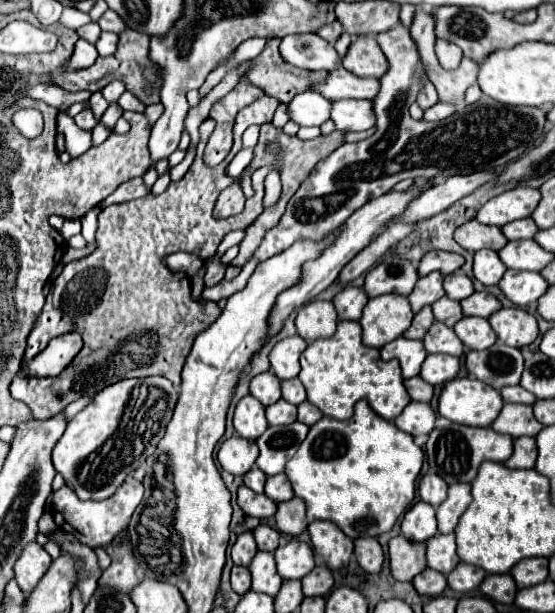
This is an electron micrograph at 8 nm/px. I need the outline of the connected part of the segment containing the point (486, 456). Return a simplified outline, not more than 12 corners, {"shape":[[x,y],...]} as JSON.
{"shape":[[453,423],[433,429],[429,471],[471,483],[483,461],[503,463],[513,437]]}

